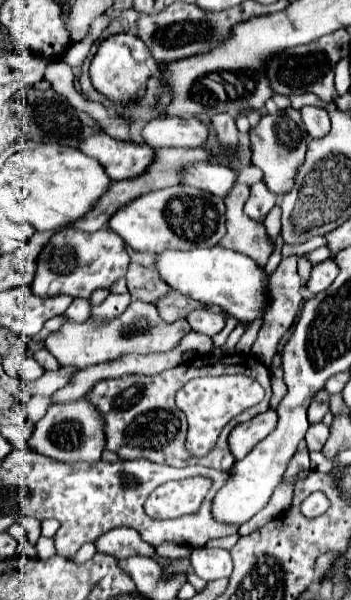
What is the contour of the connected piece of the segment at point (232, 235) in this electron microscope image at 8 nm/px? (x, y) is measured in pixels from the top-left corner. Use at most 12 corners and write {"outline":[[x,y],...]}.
{"outline":[[250,187],[224,199],[228,231],[220,245],[264,267],[274,251],[264,223],[244,213]]}

